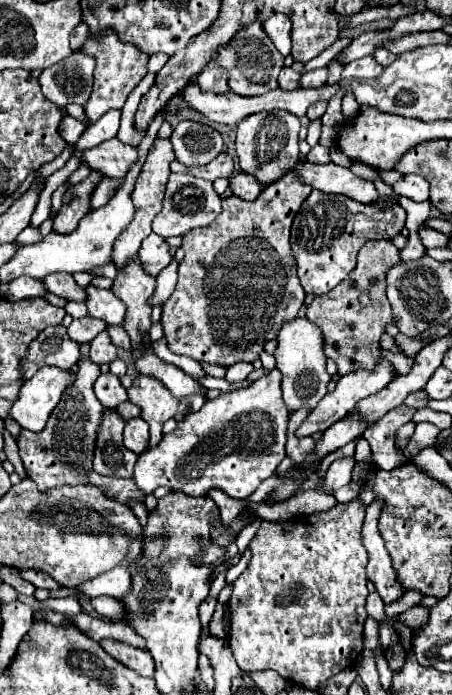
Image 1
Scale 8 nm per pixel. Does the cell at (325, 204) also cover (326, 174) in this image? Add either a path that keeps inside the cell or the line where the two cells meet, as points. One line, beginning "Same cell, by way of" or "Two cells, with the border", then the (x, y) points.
Two cells, with the border (313, 190), (327, 194), (344, 195), (344, 197), (349, 197), (364, 205), (377, 205), (383, 210), (399, 205)

